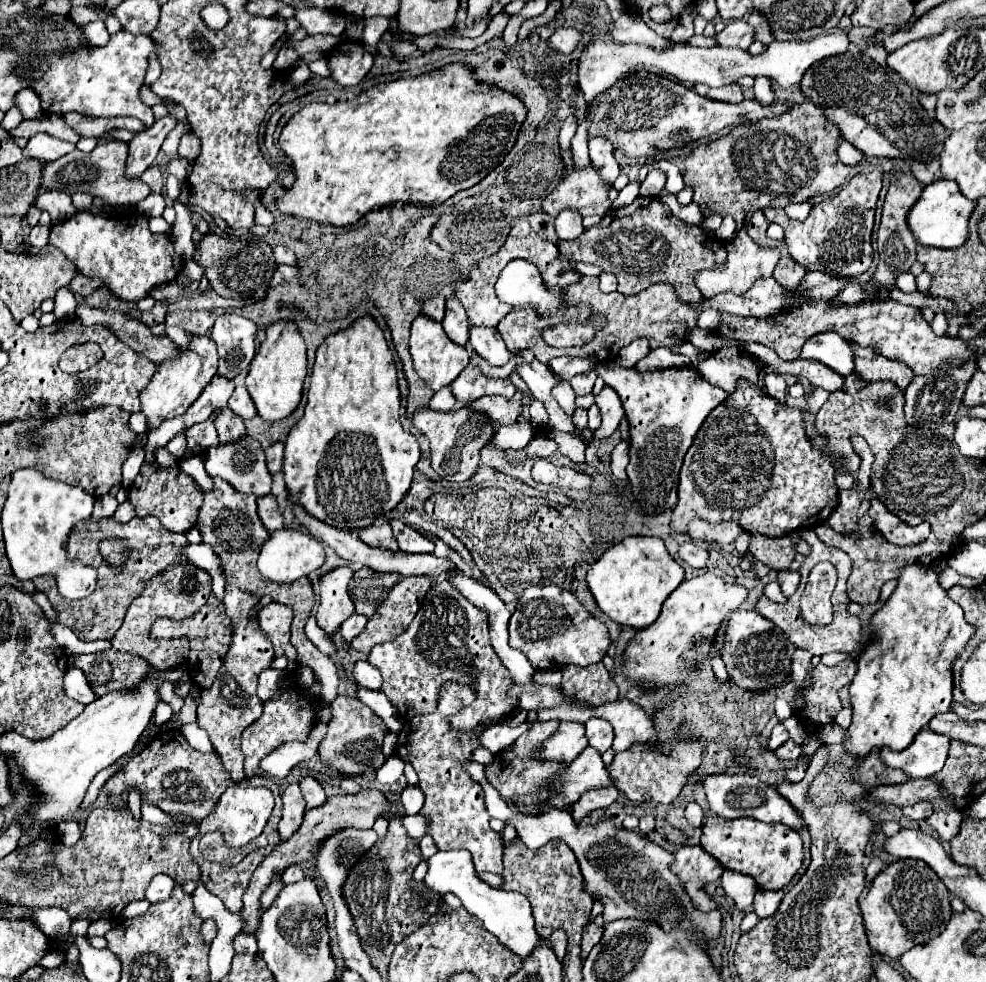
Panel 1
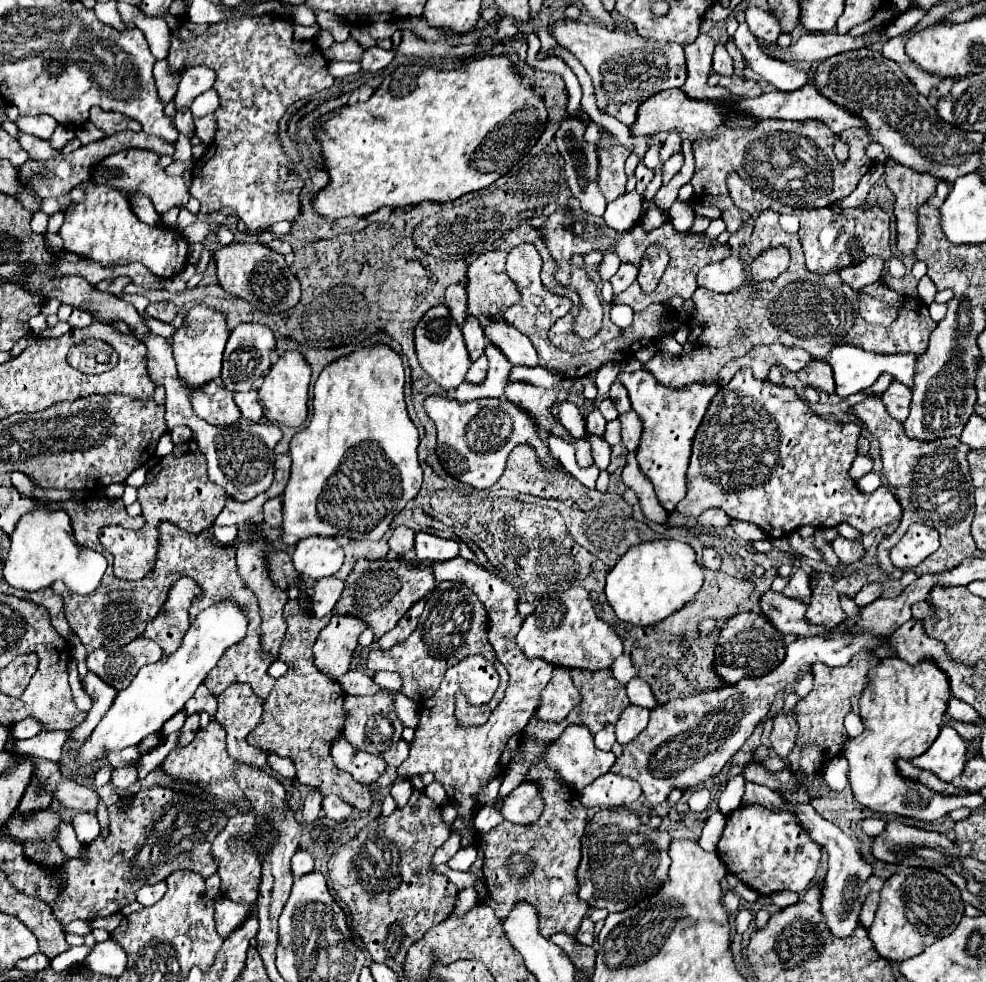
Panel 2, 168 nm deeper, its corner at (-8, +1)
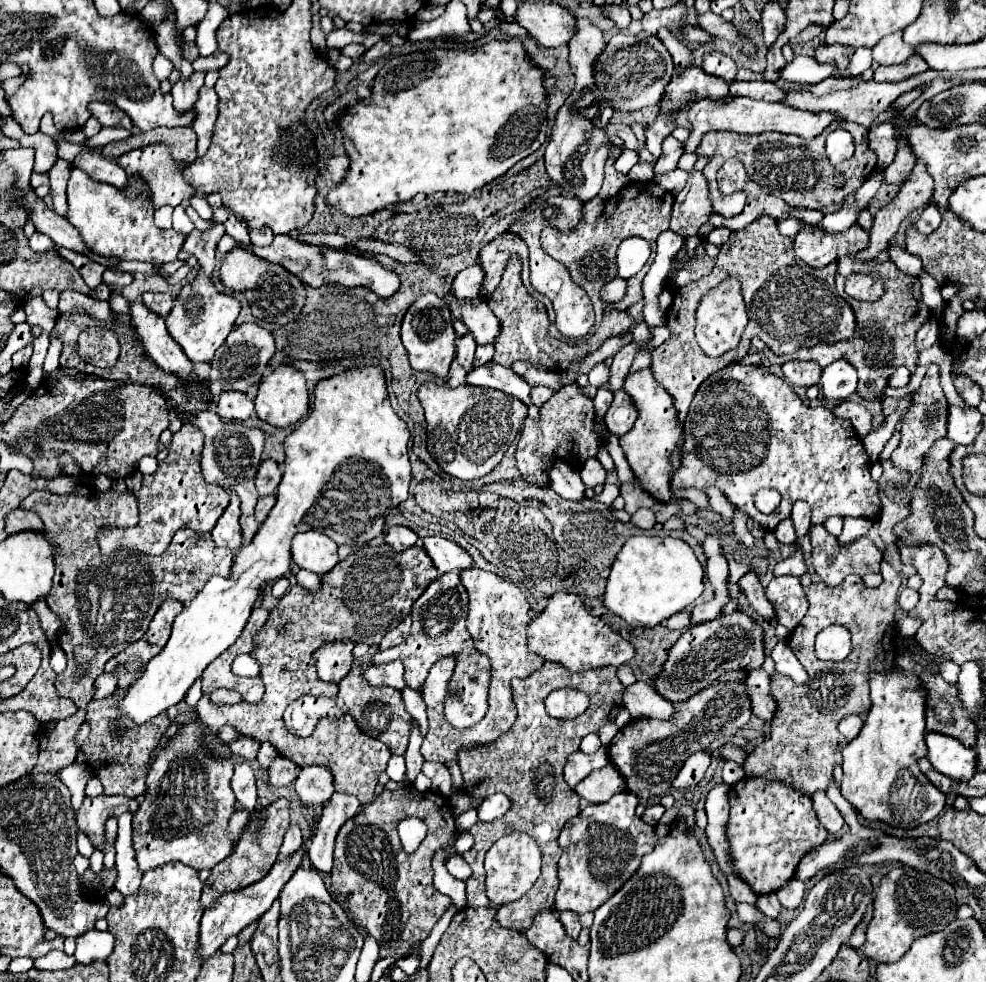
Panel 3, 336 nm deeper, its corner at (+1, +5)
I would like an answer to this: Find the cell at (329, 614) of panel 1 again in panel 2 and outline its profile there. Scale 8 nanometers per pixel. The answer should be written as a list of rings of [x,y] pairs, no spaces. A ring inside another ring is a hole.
[[[335,611],[313,645],[315,667],[335,681],[345,675],[357,649],[357,637],[365,627],[359,617]]]

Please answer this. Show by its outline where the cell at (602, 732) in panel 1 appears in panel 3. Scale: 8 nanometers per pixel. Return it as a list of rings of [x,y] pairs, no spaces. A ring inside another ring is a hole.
[[[588,733],[580,743],[580,751],[584,751],[584,753],[594,753],[594,751],[598,751],[598,747],[600,747],[600,739],[596,733]]]

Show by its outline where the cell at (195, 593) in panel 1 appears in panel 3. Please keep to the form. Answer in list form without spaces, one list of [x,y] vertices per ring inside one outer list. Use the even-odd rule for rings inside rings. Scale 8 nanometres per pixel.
[[[166,599],[160,609],[156,611],[148,631],[146,631],[146,641],[152,643],[152,645],[158,645],[158,647],[164,647],[168,637],[170,637],[170,629],[172,629],[172,623],[176,619],[176,615],[182,611],[182,603],[176,601],[176,599]]]

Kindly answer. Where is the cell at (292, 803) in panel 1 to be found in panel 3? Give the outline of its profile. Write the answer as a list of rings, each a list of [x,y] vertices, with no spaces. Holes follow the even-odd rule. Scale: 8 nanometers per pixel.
[[[320,765],[302,767],[294,785],[304,805],[324,805],[334,793],[332,771]]]

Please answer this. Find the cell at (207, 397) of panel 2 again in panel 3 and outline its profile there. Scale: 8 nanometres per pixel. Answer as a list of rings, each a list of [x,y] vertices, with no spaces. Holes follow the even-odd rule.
[[[132,301],[130,317],[142,339],[146,355],[150,359],[154,359],[154,363],[158,367],[162,367],[166,373],[178,375],[180,379],[196,377],[192,363],[188,361],[188,357],[184,355],[180,345],[176,345],[176,341],[172,341],[172,337],[166,329],[166,323],[160,315],[152,313],[140,301]]]

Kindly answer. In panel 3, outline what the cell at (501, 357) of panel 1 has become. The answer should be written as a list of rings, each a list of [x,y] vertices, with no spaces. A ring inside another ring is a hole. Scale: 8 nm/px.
[[[490,363],[490,365],[482,365],[476,367],[468,377],[466,377],[468,385],[478,385],[478,387],[490,387],[490,389],[498,389],[502,393],[508,393],[512,397],[518,397],[522,403],[528,405],[528,417],[536,417],[538,419],[538,407],[530,401],[530,385],[516,375],[512,369],[506,369],[498,363]]]

